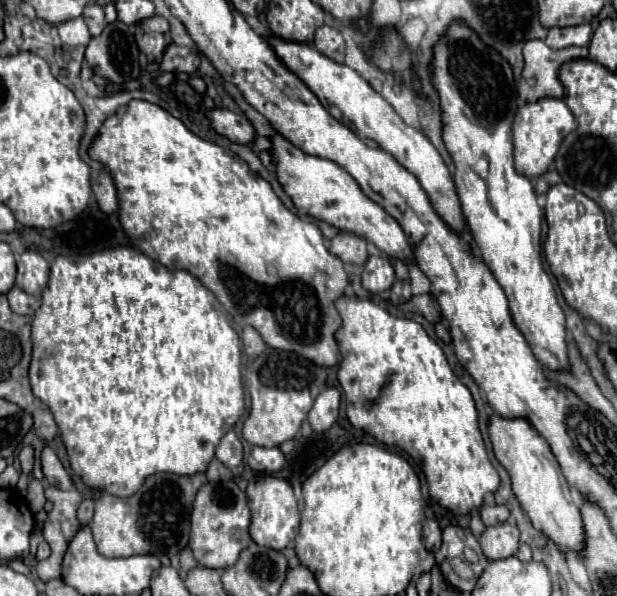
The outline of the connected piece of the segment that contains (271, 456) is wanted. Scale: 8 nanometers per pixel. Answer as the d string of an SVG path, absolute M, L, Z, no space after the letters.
M253 447L251 455L249 455L249 467L255 471L263 471L263 473L275 473L283 467L285 463L285 455L281 453L279 447Z

